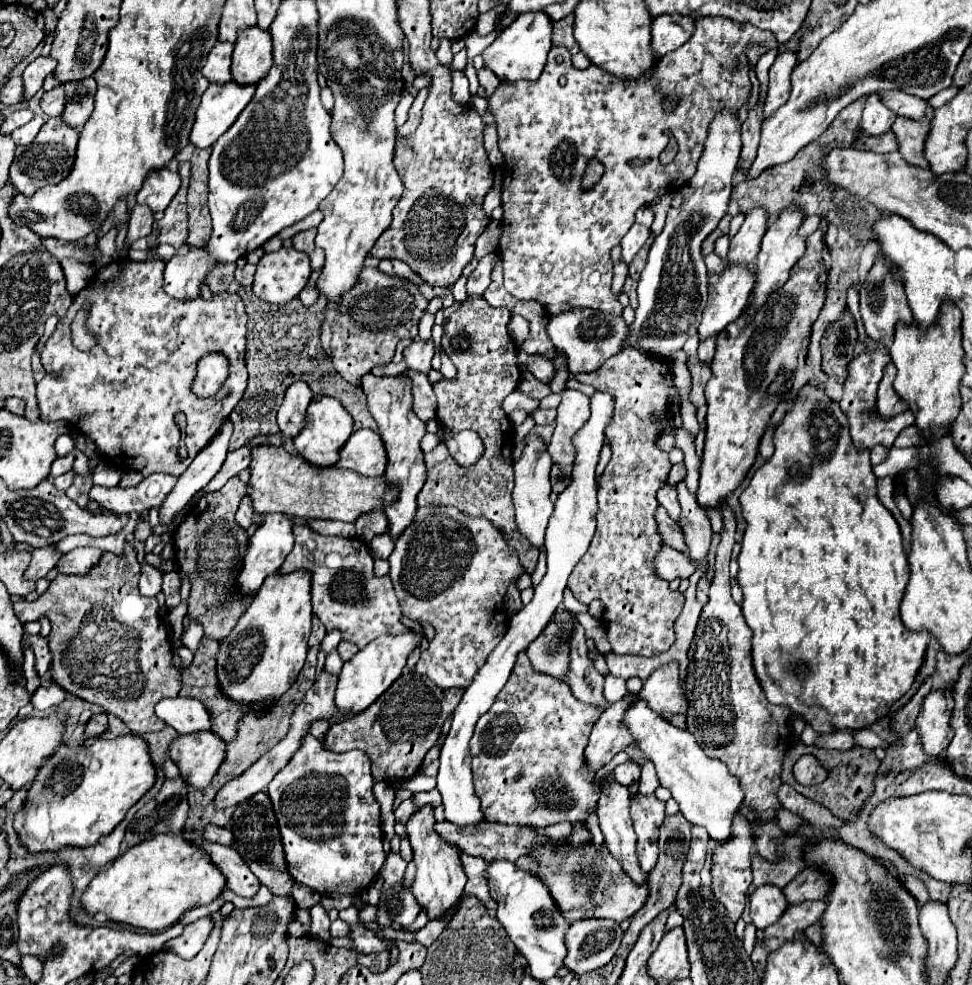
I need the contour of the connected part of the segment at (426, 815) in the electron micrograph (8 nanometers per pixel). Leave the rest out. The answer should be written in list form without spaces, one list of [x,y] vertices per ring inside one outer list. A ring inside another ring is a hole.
[[[423,806],[419,808],[417,814],[411,816],[411,820],[407,822],[407,838],[411,840],[413,846],[413,860],[417,864],[417,876],[413,882],[413,894],[419,902],[419,906],[423,906],[425,914],[429,920],[441,920],[451,908],[457,908],[463,896],[463,886],[467,882],[467,876],[463,872],[461,866],[461,852],[459,848],[447,844],[443,838],[439,838],[439,834],[433,830],[435,818],[433,818],[433,808],[431,806]]]

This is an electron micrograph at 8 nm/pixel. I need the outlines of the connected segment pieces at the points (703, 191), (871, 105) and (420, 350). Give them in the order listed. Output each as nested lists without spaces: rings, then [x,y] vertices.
[[[719,110],[715,114],[705,140],[703,154],[697,162],[695,176],[681,188],[683,204],[677,210],[667,212],[663,232],[655,238],[647,266],[639,280],[639,308],[635,310],[635,322],[629,326],[629,336],[623,346],[643,348],[671,356],[681,350],[685,340],[697,334],[701,312],[707,304],[707,268],[701,256],[703,240],[717,228],[719,220],[727,214],[731,180],[737,170],[741,150],[741,124],[733,110]]]
[[[871,94],[867,98],[863,120],[861,120],[861,132],[865,136],[881,136],[891,130],[891,124],[895,120],[895,114],[879,100],[877,94]]]
[[[414,340],[403,352],[403,358],[409,368],[427,374],[431,370],[431,358],[435,354],[433,340]]]

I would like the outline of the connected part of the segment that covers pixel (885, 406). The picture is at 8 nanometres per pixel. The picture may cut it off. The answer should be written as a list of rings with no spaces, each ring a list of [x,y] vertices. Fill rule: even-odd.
[[[889,362],[885,366],[885,374],[883,374],[883,380],[879,382],[879,392],[877,392],[877,410],[881,412],[881,416],[885,418],[893,418],[901,412],[907,410],[907,402],[903,402],[899,398],[899,394],[895,394],[895,388],[893,388],[893,380],[895,380],[895,366]]]

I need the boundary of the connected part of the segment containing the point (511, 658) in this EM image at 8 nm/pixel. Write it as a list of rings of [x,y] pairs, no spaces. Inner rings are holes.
[[[595,392],[591,398],[591,418],[587,424],[573,436],[573,444],[577,450],[575,462],[573,462],[573,474],[569,486],[559,494],[555,502],[555,512],[549,520],[547,532],[545,532],[545,548],[547,548],[547,574],[543,576],[541,584],[535,586],[533,600],[515,612],[511,618],[511,626],[507,628],[507,634],[503,640],[495,646],[495,650],[489,654],[485,666],[475,674],[473,684],[465,690],[455,714],[451,730],[445,738],[445,744],[441,748],[441,766],[437,774],[437,790],[443,796],[445,806],[445,820],[457,826],[479,826],[483,822],[483,812],[479,810],[479,798],[475,796],[473,782],[471,782],[471,754],[469,754],[469,740],[473,734],[473,728],[483,712],[491,708],[497,694],[501,692],[503,684],[507,682],[517,654],[525,652],[527,646],[543,632],[543,626],[551,622],[555,610],[559,608],[563,600],[563,588],[567,586],[567,578],[579,558],[589,548],[589,542],[595,534],[595,514],[597,514],[597,486],[595,486],[595,466],[599,460],[599,452],[605,440],[605,426],[609,424],[613,414],[613,398],[603,392]]]

